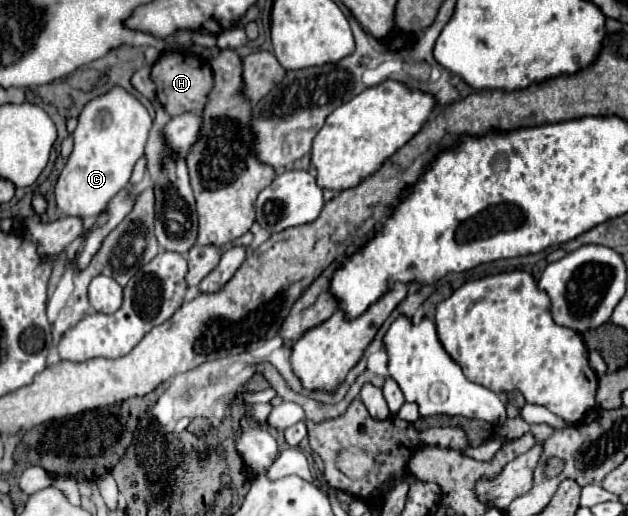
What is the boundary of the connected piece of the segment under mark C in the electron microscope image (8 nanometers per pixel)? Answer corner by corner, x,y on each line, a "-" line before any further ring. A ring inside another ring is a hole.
113,88
109,94
91,100
79,114
79,124
73,132
75,148
55,182
59,212
81,220
103,212
103,206
129,184
133,166
145,152
151,124
147,108
123,88

